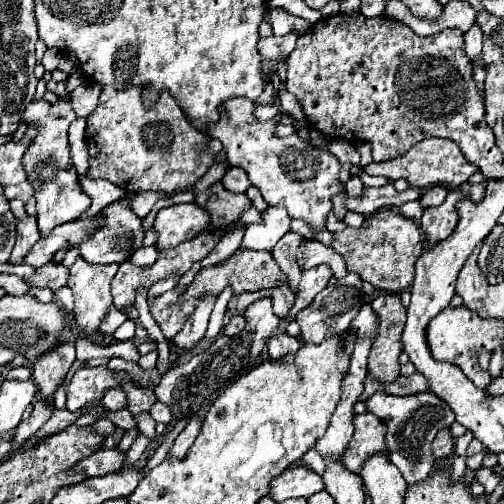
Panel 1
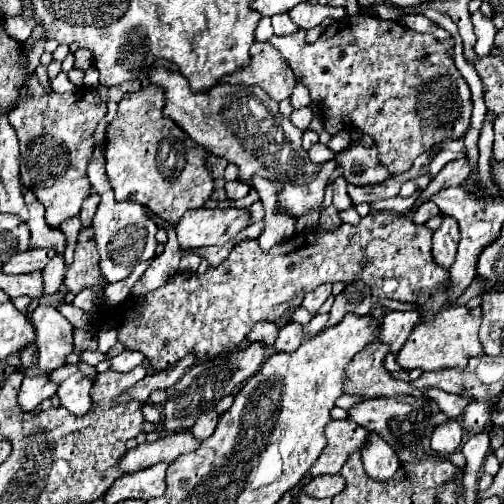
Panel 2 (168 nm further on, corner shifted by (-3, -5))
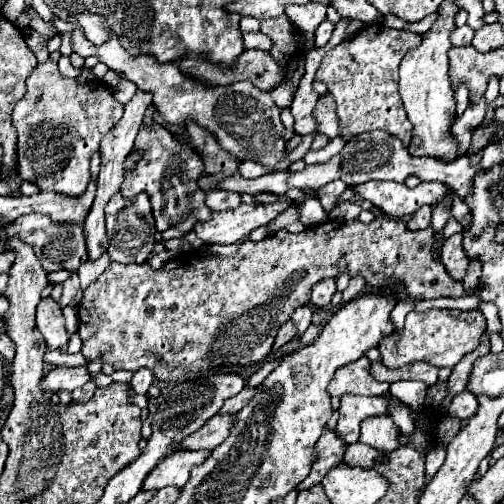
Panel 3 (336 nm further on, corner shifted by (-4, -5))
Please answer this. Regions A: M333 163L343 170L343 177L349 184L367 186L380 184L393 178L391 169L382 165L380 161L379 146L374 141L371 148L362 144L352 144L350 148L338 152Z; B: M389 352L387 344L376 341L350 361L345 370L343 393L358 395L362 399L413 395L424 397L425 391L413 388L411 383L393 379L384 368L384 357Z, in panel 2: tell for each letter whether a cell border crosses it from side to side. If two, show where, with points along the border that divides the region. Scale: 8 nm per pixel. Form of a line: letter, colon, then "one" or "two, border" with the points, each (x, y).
A: one
B: one

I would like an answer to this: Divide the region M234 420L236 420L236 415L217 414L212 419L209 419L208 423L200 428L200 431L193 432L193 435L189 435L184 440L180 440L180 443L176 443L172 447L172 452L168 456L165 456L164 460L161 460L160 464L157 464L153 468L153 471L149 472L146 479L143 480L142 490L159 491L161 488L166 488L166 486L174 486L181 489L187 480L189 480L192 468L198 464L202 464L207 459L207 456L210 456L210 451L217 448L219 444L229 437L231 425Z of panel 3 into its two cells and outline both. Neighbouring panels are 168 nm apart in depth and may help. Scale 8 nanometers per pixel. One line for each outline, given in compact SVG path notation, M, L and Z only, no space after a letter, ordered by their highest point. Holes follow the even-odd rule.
M215 415L212 419L209 419L204 427L200 428L200 431L193 432L193 435L187 436L184 440L180 440L180 443L176 443L172 447L172 451L212 451L229 437L231 425L234 420L236 420L236 415Z
M176 450L172 451L153 471L149 472L143 480L143 491L159 491L166 486L174 486L181 489L189 480L192 468L202 464L210 456L210 451Z

